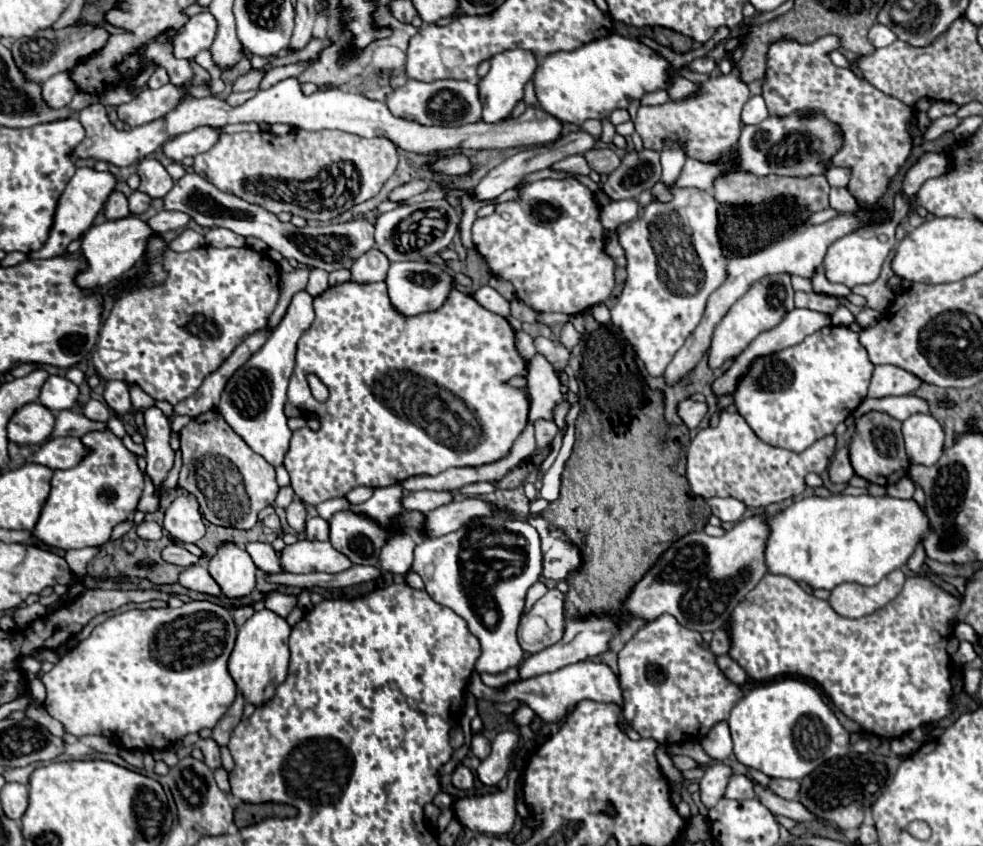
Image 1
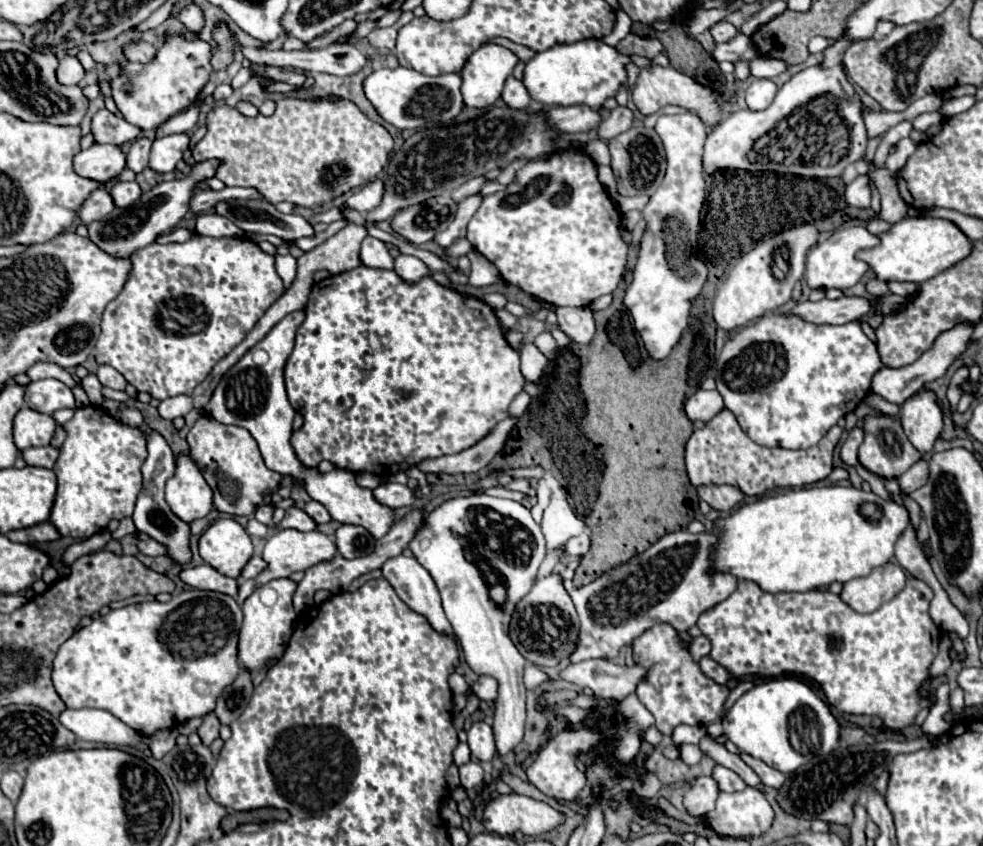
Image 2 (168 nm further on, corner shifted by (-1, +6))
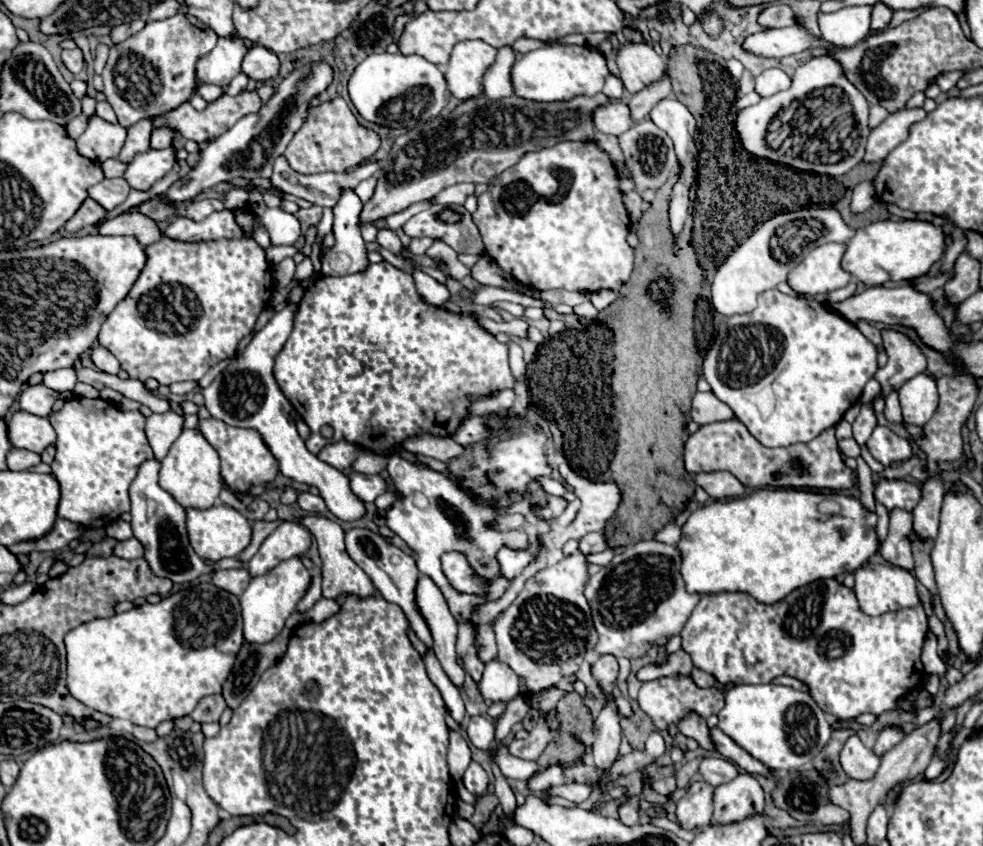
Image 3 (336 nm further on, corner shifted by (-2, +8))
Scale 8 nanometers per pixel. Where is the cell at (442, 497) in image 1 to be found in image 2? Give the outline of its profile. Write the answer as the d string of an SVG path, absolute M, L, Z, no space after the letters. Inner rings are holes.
M381 483L379 487L373 489L373 495L375 495L377 503L383 503L391 509L405 507L415 501L411 489L407 485L399 485L399 483Z

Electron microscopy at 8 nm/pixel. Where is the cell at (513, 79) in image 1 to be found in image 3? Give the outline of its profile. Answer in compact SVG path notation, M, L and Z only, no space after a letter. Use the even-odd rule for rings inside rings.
M462 41L454 47L446 67L448 89L456 99L470 99L484 93L484 75L494 65L498 49L484 41Z

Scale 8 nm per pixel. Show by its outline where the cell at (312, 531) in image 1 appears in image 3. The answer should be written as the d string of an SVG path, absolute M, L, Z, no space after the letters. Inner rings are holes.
M300 493L298 495L298 505L306 511L306 513L326 513L326 503L322 497L312 495L312 493Z

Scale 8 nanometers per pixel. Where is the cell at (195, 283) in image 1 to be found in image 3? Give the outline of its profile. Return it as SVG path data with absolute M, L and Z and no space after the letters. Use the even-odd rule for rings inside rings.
M162 237L158 243L144 247L144 251L146 265L130 293L106 317L98 343L118 359L130 379L156 379L160 385L200 381L212 365L232 357L238 343L254 329L258 315L272 297L272 265L266 261L264 249L250 237L214 241L180 241Z

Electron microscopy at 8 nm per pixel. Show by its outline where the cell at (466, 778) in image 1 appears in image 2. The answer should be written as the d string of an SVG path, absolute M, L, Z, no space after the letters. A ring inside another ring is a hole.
M469 761L469 763L459 767L459 777L461 777L461 785L465 789L473 789L473 787L483 783L483 769L479 763Z

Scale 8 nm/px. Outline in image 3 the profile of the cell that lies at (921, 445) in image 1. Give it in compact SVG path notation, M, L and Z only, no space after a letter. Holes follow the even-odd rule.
M920 373L920 375L908 379L900 387L898 393L900 393L900 405L902 405L904 423L922 427L936 413L938 389L936 389L936 381L932 377Z

